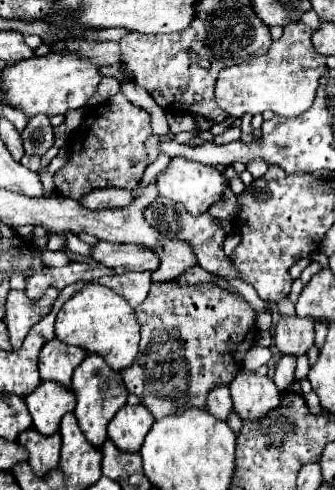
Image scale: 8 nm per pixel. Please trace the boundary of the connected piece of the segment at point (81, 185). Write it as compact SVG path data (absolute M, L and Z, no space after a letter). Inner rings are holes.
M122 92L108 98L88 118L88 126L80 138L80 150L72 150L68 164L54 174L56 192L68 198L80 198L92 188L126 188L132 190L148 164L144 142L152 134L150 116L134 106Z

